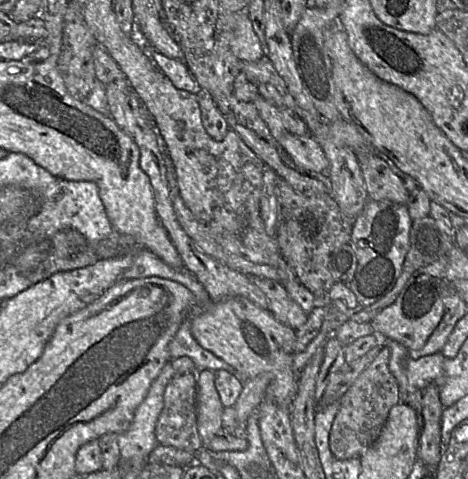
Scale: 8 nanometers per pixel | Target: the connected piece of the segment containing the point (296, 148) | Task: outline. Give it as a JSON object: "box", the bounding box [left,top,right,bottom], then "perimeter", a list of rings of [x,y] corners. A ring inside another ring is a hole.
{"box":[279,132,329,173],"perimeter":[[[286,132],[280,138],[279,146],[297,167],[317,173],[328,172],[329,161],[319,143],[310,134],[297,136]]]}

